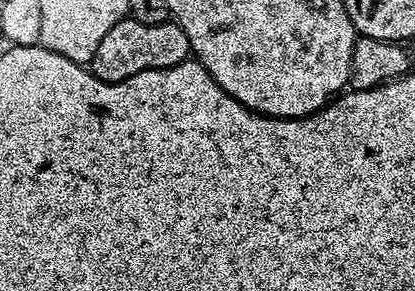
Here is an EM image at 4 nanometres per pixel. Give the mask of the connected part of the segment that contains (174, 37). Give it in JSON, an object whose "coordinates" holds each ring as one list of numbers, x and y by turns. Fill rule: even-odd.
{"coordinates":[[124,18,101,40,89,67,97,78,101,78,107,84,116,84,127,76,141,74,150,68,177,66,191,55,189,38,174,23,146,24,140,20]]}

